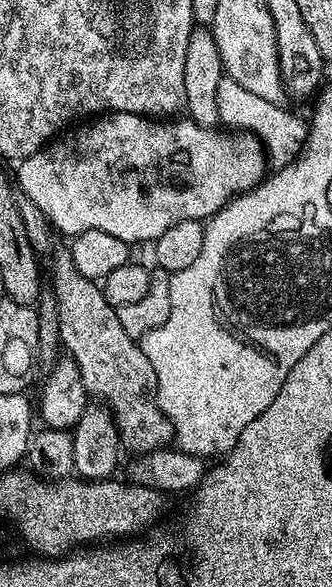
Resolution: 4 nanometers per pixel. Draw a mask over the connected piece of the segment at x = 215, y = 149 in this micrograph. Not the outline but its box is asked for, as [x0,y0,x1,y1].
[18,112,269,243]

